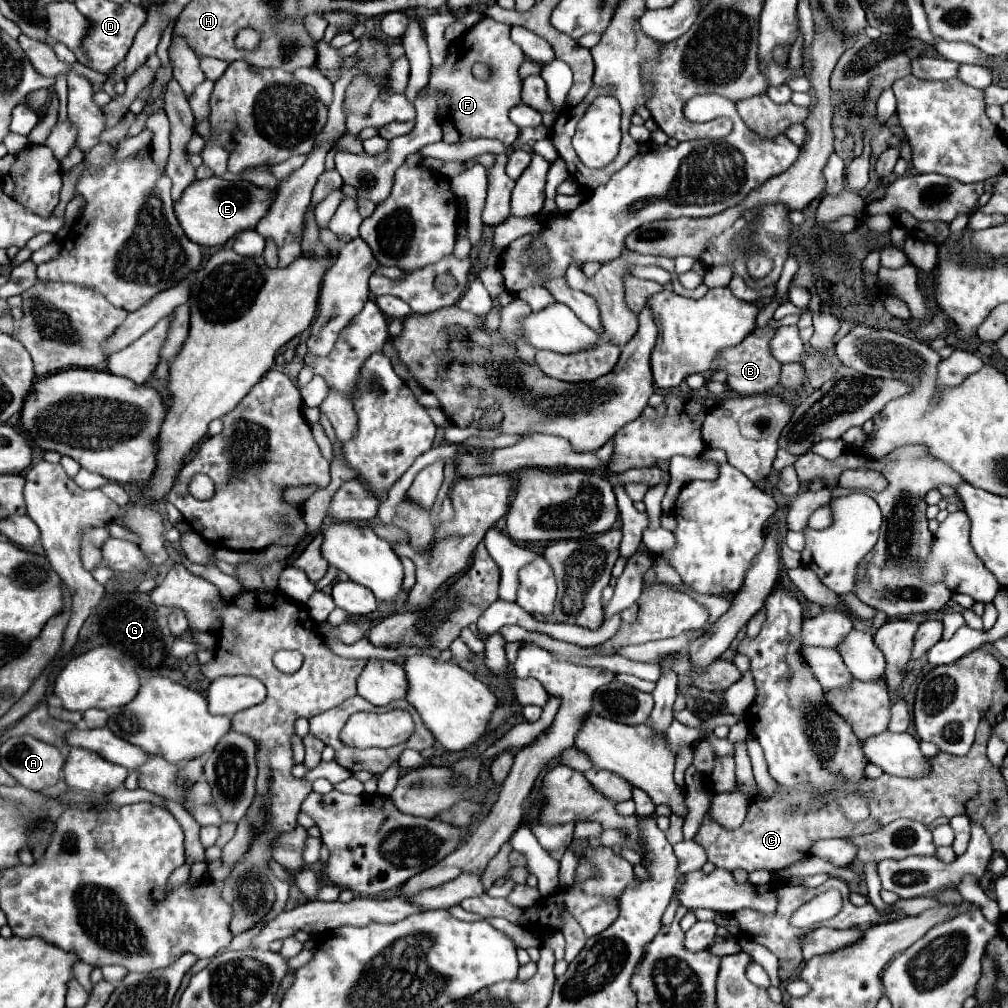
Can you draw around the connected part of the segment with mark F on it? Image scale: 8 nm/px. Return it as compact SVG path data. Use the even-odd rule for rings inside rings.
M483 17L477 25L467 29L459 39L449 43L447 59L435 67L427 87L421 95L439 95L437 121L445 143L461 143L469 139L499 139L505 147L511 147L519 137L519 129L509 119L509 109L521 103L521 77L519 67L525 59L521 47L509 37L511 27L497 23L491 17ZM475 63L489 67L489 75L479 79L471 73Z

